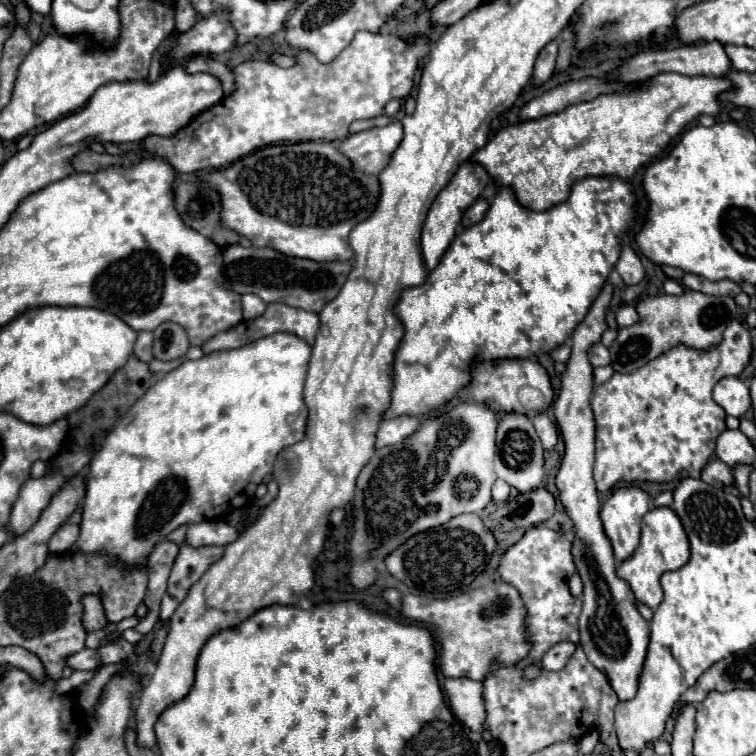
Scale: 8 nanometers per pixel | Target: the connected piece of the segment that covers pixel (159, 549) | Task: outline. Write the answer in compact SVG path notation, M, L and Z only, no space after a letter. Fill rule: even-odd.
M160 541L154 551L148 557L148 571L150 571L150 581L148 581L148 591L144 597L146 607L150 609L148 617L144 621L140 621L140 625L136 627L140 633L148 633L152 631L152 627L158 621L158 611L160 611L160 601L162 595L166 593L166 583L168 583L168 575L172 569L172 563L178 555L178 545L172 541Z

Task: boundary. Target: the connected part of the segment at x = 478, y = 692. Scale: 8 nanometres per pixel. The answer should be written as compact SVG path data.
M466 677L446 679L444 689L454 715L472 731L482 733L482 721L486 719L486 709L482 701L482 683Z

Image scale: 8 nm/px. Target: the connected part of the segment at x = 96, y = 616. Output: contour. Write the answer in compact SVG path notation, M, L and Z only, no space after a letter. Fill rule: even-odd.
M86 595L82 599L82 603L84 603L84 619L82 621L84 621L86 631L98 631L98 629L102 629L108 621L104 617L100 599L96 595Z

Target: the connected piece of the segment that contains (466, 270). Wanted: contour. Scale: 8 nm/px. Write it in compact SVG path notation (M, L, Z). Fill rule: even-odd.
M584 177L584 179L574 183L572 195L564 203L558 203L558 205L546 209L546 211L532 211L532 209L518 203L514 193L510 193L510 187L498 187L496 197L494 197L484 221L480 221L478 225L466 227L460 235L456 235L456 239L452 241L452 245L444 253L442 261L438 263L438 267L428 275L426 283L406 289L402 293L402 299L396 305L396 315L404 323L406 333L404 333L404 339L400 341L398 351L396 351L392 403L390 403L390 409L384 413L384 419L400 417L400 415L422 417L422 415L426 415L428 409L430 411L440 409L444 403L448 403L452 397L456 397L456 393L462 387L468 385L468 381L470 381L470 363L484 361L484 359L534 357L534 355L540 355L540 353L550 353L554 347L562 345L572 335L576 325L586 317L590 305L594 303L594 299L598 297L602 287L606 285L608 275L610 275L610 271L614 269L614 265L616 265L616 261L620 257L622 235L634 225L634 221L636 221L636 195L632 191L632 185L626 179L620 179L620 177Z

